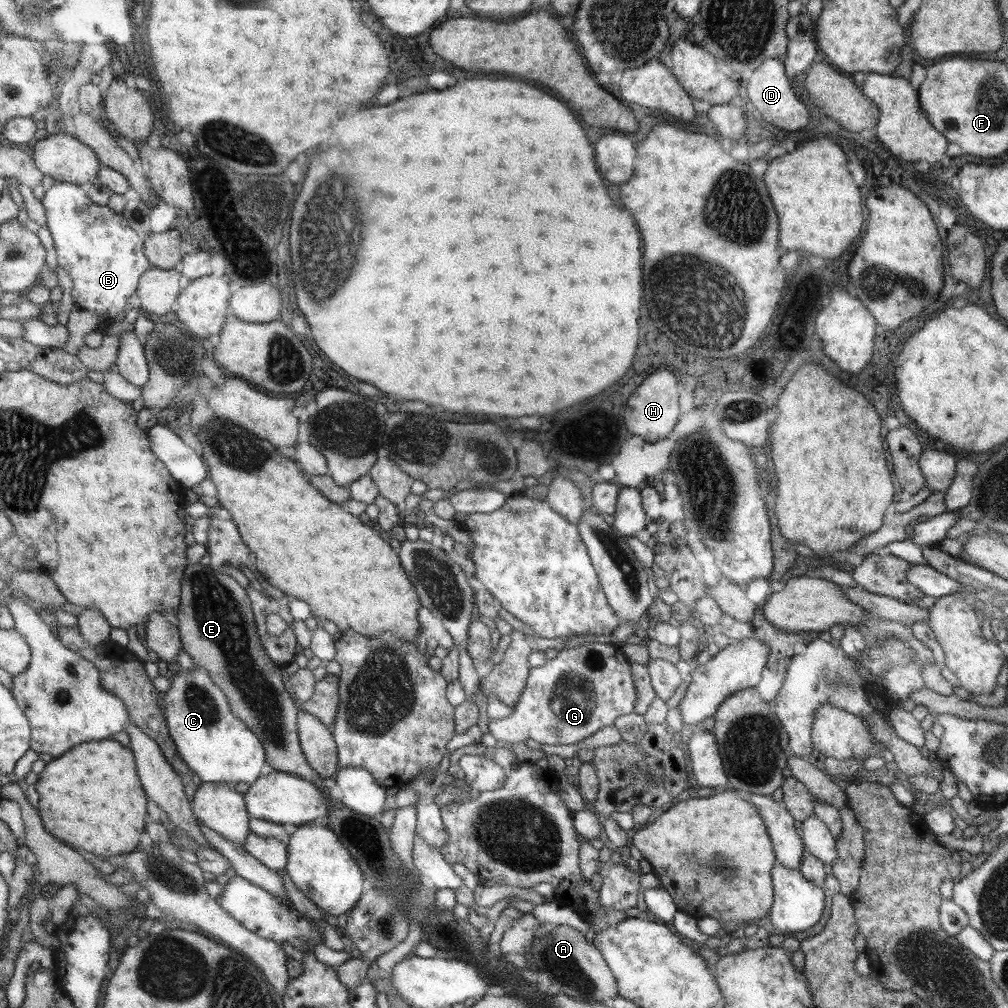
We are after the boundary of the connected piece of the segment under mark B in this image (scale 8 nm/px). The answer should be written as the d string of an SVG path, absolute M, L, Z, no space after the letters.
M56 182L46 192L43 202L49 216L48 225L55 239L55 247L59 256L59 266L67 271L74 282L73 294L78 308L84 308L90 312L96 312L103 321L98 328L106 328L108 325L119 321L118 316L124 312L124 306L139 288L140 277L152 268L150 260L145 255L145 244L139 234L130 228L123 213L112 210L110 205L100 206L96 204L87 187L73 184L72 182Z

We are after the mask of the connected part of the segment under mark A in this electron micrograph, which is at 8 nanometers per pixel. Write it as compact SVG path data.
M551 926L546 936L534 936L532 940L532 966L546 972L552 982L556 982L560 992L570 998L586 1000L586 1002L605 1002L607 1004L618 996L618 983L608 968L602 953L588 942L582 931L576 931L572 926Z

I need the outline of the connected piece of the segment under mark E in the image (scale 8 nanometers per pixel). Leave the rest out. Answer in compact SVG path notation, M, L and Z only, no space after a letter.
M192 562L184 574L182 602L179 615L174 619L183 650L191 657L194 666L206 670L212 682L223 689L227 700L232 701L231 710L236 710L236 718L244 718L244 722L248 722L248 726L264 738L271 770L296 774L327 792L322 787L322 776L312 769L300 750L298 710L290 694L284 690L281 668L270 660L262 644L263 639L256 636L250 600L244 590L231 575L220 574L200 562Z

